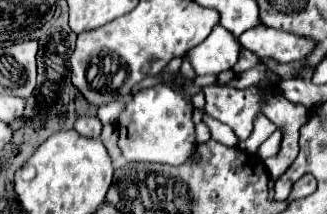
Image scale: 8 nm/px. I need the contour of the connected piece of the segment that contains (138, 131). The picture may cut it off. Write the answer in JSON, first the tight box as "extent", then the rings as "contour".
{"extent":[118,85,196,165],"contour":[[[156,85],[152,89],[144,89],[134,95],[130,103],[126,103],[124,111],[118,117],[118,133],[120,133],[120,149],[126,161],[142,161],[142,163],[168,163],[182,165],[192,157],[196,147],[194,123],[192,123],[192,103],[188,97],[172,91],[166,85]]]}

